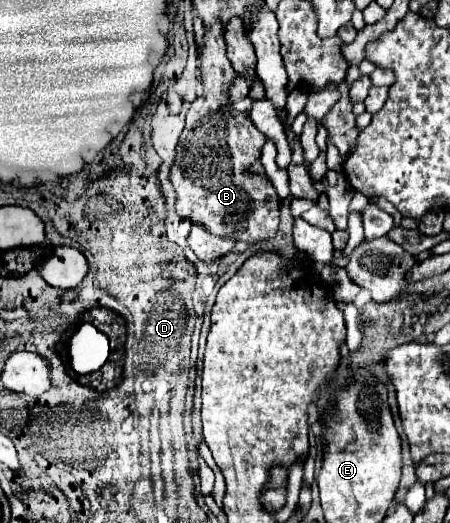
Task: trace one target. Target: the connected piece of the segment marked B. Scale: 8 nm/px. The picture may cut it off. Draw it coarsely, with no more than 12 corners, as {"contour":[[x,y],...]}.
{"contour":[[220,24],[170,172],[176,214],[222,238],[274,238],[266,136],[234,110]]}

